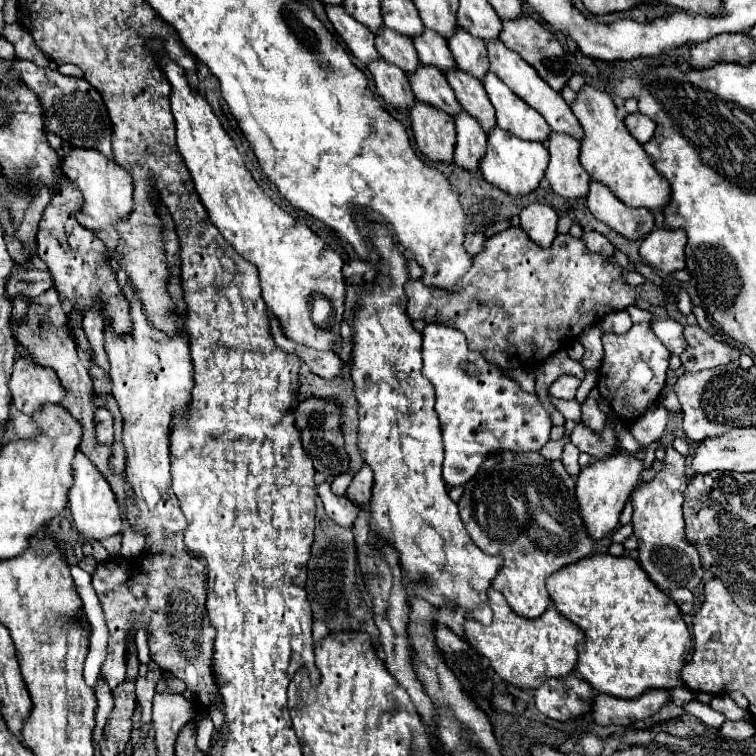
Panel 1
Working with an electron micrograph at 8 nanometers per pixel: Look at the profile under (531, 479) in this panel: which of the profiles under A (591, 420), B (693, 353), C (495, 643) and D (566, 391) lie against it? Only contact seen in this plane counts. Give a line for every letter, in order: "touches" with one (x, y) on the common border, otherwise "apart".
A: apart
B: apart
C: touches (514, 609)
D: apart

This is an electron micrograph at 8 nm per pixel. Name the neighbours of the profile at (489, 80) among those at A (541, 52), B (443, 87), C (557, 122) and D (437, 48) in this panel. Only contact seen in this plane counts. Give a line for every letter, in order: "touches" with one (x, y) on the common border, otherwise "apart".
A: apart
B: apart
C: touches (521, 98)
D: apart

